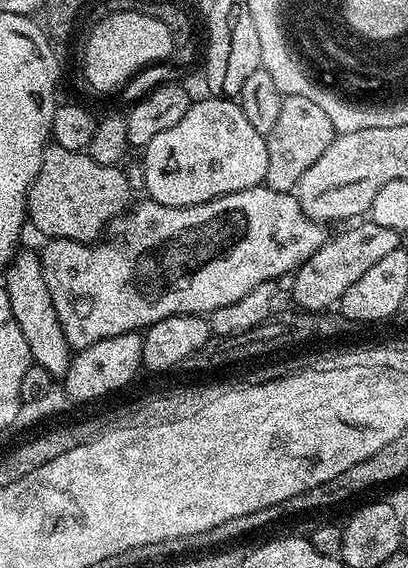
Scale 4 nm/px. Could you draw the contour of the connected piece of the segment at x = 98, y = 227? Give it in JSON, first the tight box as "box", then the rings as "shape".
{"box":[26,144,133,242],"shape":[[[49,144],[28,192],[26,217],[31,228],[33,225],[48,239],[95,242],[133,204],[132,185],[122,170],[114,165],[94,163],[87,152],[66,151],[66,147]]]}

